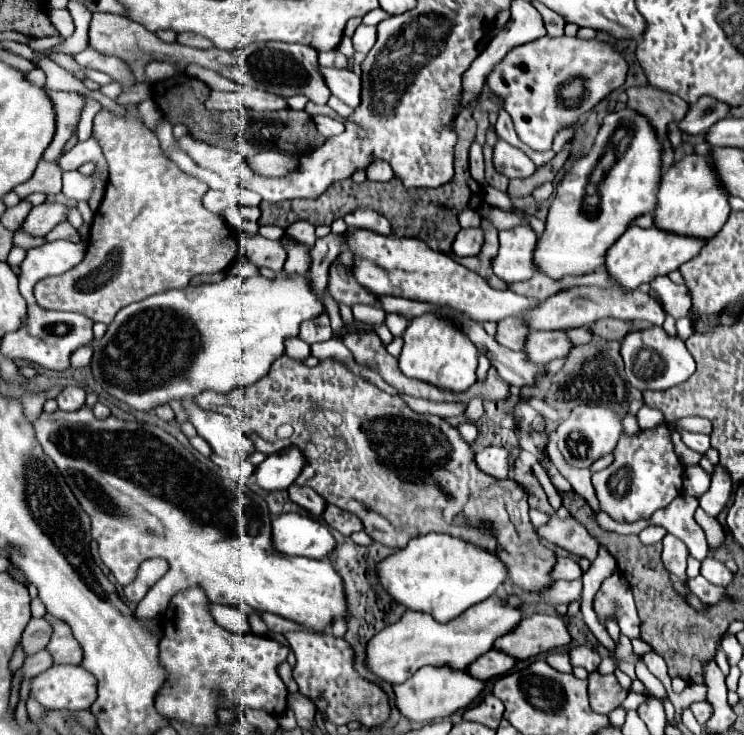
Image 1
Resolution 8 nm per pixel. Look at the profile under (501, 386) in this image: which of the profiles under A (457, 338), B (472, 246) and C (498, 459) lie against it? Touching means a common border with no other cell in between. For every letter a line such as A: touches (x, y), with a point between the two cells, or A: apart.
A: touches (464, 392)
B: apart
C: apart

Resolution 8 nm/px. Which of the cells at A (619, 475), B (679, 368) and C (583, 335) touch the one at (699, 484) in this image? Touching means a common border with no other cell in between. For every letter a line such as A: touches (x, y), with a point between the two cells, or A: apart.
A: touches (683, 480)
B: apart
C: apart

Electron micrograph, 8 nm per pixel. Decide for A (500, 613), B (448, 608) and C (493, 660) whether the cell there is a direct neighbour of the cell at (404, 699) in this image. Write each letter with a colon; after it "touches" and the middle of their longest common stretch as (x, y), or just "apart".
A: touches (429, 665)
B: apart
C: touches (474, 677)

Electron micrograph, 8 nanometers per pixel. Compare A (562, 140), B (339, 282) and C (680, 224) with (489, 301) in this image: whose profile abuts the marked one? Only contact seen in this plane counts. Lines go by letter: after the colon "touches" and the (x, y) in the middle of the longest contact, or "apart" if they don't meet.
A: apart
B: touches (354, 277)
C: apart

